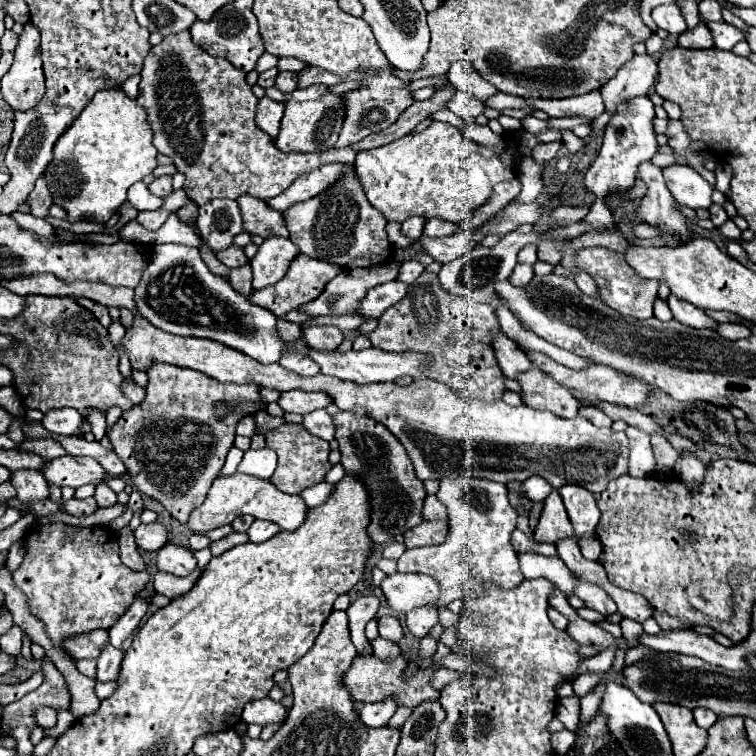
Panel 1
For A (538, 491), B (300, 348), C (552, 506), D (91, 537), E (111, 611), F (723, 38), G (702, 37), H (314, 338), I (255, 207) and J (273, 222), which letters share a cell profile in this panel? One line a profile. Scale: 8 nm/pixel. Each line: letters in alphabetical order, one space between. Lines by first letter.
A
B
C
D E
F
G
H
I J

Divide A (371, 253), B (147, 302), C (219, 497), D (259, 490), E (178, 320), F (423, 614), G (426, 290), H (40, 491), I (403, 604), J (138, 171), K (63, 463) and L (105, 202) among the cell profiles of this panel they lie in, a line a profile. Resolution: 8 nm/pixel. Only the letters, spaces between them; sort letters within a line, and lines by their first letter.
A
B E
C D
F
G
H
I
J L
K

